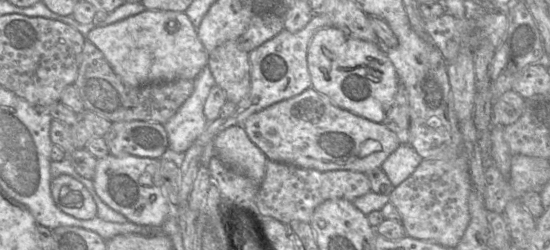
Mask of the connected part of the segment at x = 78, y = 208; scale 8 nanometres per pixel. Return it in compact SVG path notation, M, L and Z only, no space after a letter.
M60 175L51 180L51 195L55 205L63 213L79 220L97 217L96 203L78 180L69 175Z

